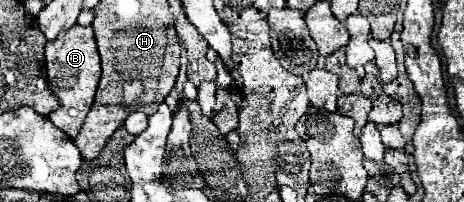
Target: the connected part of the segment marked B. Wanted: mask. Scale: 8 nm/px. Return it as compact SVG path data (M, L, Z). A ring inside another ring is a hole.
M78 26L60 32L60 36L46 44L46 66L50 76L50 88L60 100L60 108L52 112L48 118L56 128L66 132L70 138L76 138L80 132L84 118L94 102L94 94L100 80L100 56L96 50L96 40L92 26Z

